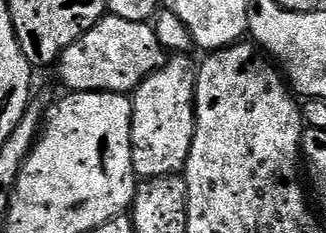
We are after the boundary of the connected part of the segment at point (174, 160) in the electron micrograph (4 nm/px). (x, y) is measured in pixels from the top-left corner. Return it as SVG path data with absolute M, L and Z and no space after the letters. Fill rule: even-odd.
M186 54L167 57L162 65L132 91L130 147L139 179L181 175L186 169L194 135L194 89L198 66Z

